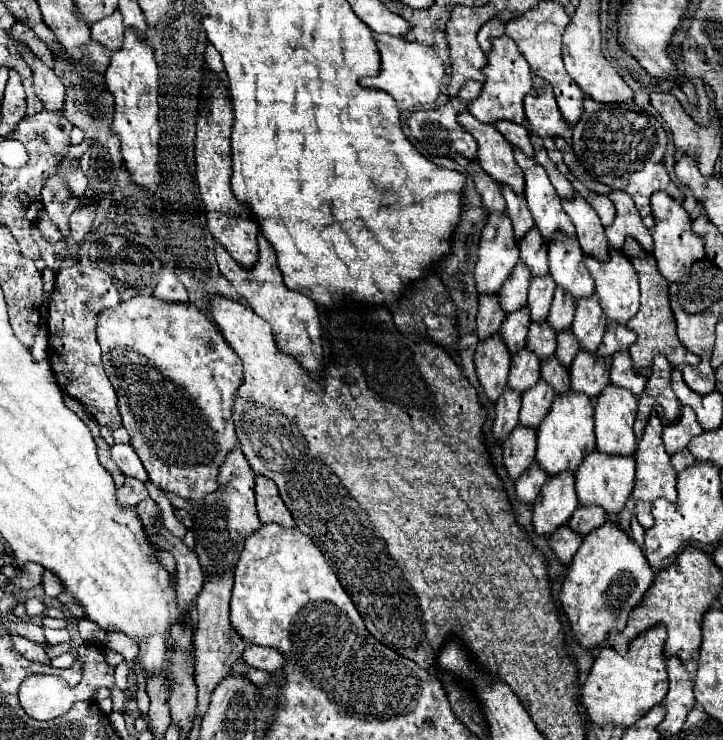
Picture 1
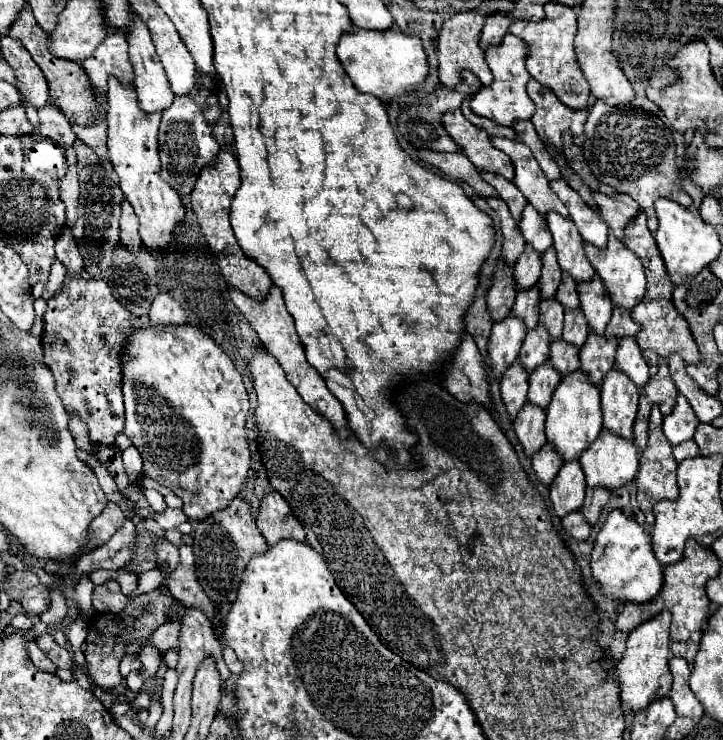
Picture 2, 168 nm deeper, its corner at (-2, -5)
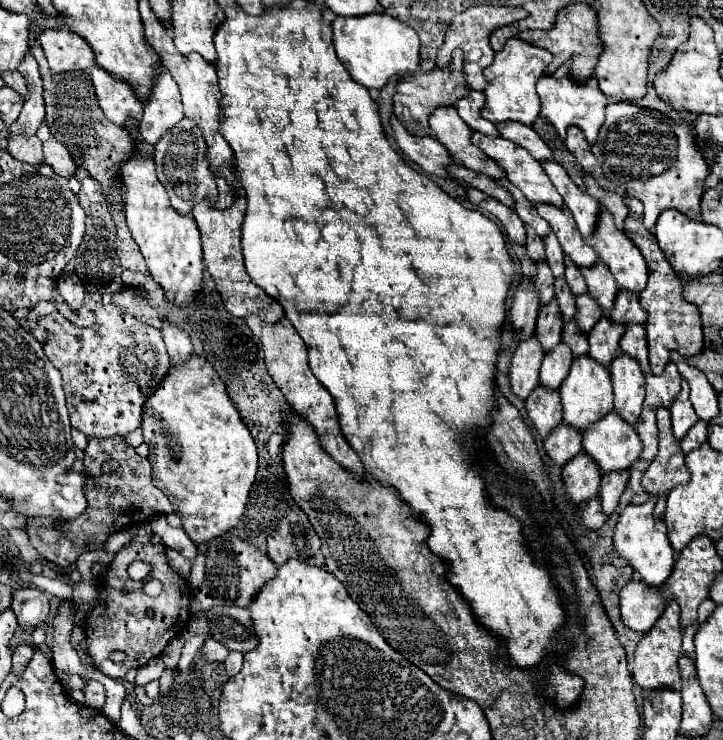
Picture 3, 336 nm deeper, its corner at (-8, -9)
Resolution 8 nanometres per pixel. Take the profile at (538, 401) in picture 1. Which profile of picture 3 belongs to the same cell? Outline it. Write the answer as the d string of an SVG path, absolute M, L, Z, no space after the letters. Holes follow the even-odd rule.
M560 343L554 351L550 351L550 355L544 355L540 367L540 385L548 391L556 391L562 379L566 379L566 375L570 373L572 361L574 357L570 355L570 349L564 347L564 343Z

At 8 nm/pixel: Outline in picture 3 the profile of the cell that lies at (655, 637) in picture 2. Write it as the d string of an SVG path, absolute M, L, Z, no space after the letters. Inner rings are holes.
M668 603L666 611L662 613L662 617L654 623L654 627L644 633L644 637L640 639L636 653L634 653L634 683L640 689L674 689L680 691L680 671L678 671L678 657L680 657L680 641L682 641L682 627L678 623L680 619L680 611L676 603Z

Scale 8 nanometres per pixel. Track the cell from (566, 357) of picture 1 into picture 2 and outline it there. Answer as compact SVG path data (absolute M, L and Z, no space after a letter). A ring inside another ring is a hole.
M580 309L576 311L566 311L566 319L564 319L564 335L562 339L576 345L576 347L582 347L586 337L588 337L588 321L584 319L584 313Z

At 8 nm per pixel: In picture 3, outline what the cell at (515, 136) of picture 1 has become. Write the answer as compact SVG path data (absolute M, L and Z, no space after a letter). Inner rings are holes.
M470 91L470 95L466 99L460 99L456 103L456 109L458 109L458 115L474 129L474 131L480 131L484 135L492 135L492 137L498 137L498 129L494 123L482 119L480 111L478 111L478 105L484 103L484 93L482 91Z

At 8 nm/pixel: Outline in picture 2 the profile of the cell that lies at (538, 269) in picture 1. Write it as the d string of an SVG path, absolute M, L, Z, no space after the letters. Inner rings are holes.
M530 203L524 207L522 217L520 217L520 231L524 239L538 251L544 253L548 247L552 247L552 235L548 231L544 215L540 215Z

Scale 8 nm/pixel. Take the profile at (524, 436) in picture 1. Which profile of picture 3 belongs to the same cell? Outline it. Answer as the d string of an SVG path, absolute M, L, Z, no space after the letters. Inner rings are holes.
M538 385L526 399L526 411L536 431L546 439L546 435L550 435L550 431L562 421L562 405L558 403L558 391L550 395L550 391L542 391L542 385Z

